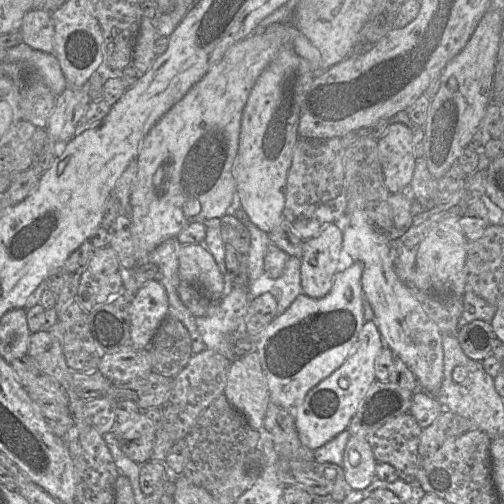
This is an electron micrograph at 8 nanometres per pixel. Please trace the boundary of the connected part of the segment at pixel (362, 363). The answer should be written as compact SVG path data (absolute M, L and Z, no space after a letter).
M368 320L364 323L352 354L331 375L313 387L303 402L289 409L295 421L302 444L315 450L348 429L349 423L371 384L376 380L375 359L384 347L377 325Z

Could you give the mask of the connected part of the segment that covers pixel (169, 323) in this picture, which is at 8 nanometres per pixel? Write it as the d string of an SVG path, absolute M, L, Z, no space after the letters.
M170 314L159 325L147 350L152 357L153 370L170 377L177 376L193 356L188 329L179 319Z

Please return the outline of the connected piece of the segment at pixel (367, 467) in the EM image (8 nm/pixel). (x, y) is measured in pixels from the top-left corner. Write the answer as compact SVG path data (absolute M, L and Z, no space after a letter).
M351 435L342 465L349 486L354 490L367 488L376 478L377 462L368 438Z

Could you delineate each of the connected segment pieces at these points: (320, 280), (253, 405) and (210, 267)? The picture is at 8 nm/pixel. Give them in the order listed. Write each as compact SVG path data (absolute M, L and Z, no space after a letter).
M329 224L316 237L304 241L301 257L301 287L311 298L326 296L332 286L340 253L343 233L335 224Z
M256 351L231 362L224 395L253 429L262 428L270 393Z
M200 243L182 245L178 255L181 280L218 300L225 295L225 280L215 258Z

